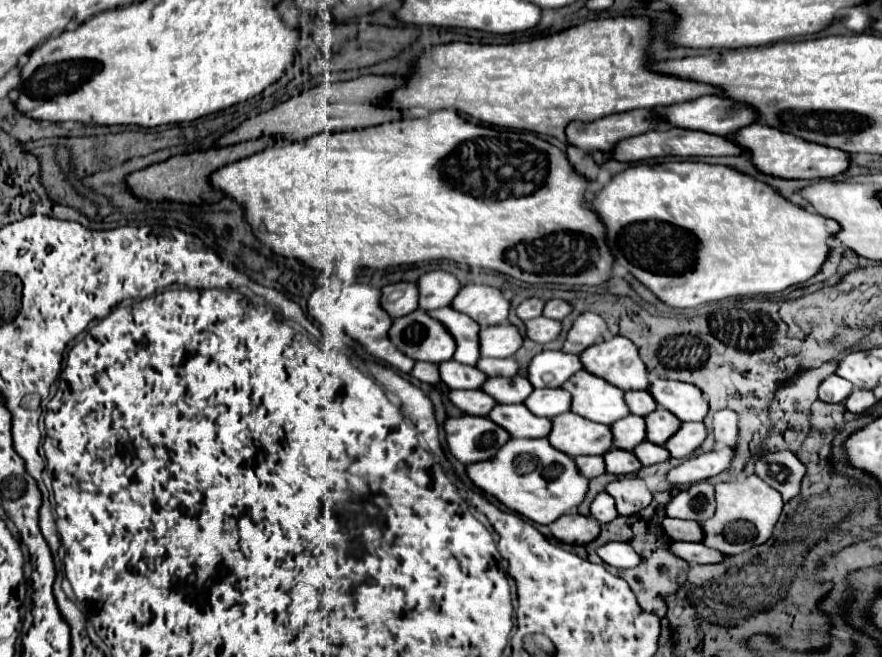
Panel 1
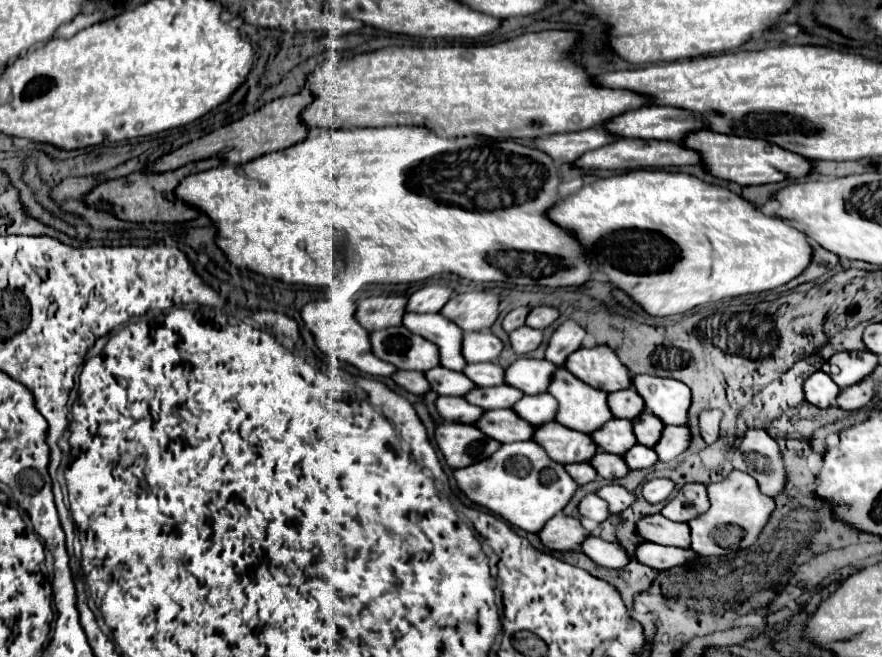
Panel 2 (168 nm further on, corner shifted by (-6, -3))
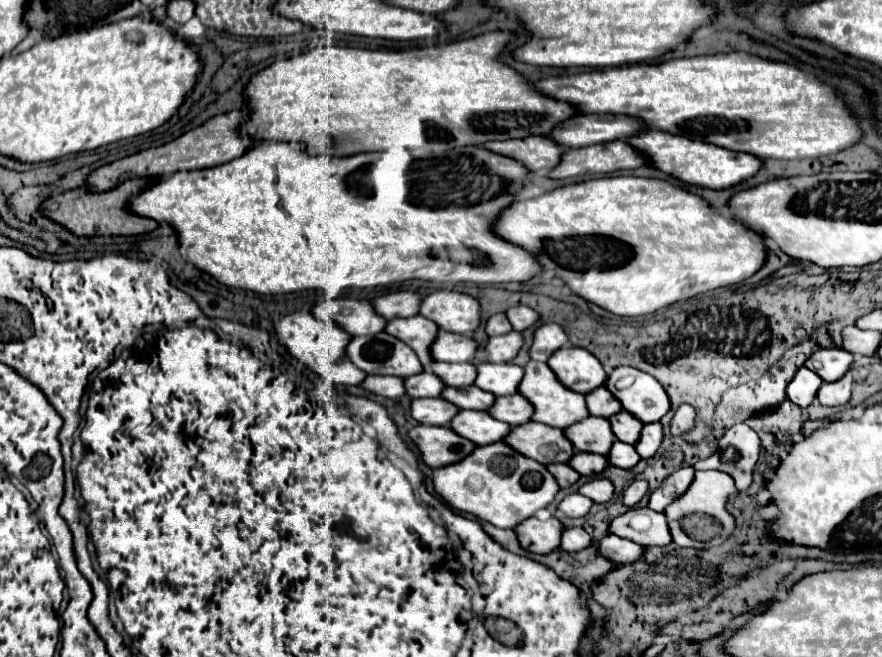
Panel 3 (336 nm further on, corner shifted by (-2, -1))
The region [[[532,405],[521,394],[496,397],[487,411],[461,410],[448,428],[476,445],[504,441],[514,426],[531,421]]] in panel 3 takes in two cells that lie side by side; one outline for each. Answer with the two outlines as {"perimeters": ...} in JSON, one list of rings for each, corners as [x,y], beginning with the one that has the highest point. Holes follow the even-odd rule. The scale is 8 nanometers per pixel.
{"perimeters":[[[[516,393],[512,396],[496,397],[487,414],[514,427],[531,421],[532,405],[521,394]]],[[[461,410],[451,419],[448,428],[476,445],[490,445],[504,441],[512,427],[495,420],[487,411]]]]}

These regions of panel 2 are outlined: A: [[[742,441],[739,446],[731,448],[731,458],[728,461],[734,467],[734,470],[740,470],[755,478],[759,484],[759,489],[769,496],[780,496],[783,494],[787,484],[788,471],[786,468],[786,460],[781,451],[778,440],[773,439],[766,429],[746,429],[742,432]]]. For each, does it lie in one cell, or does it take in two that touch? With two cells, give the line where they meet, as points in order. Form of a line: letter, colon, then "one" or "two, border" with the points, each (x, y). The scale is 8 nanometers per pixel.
A: one

